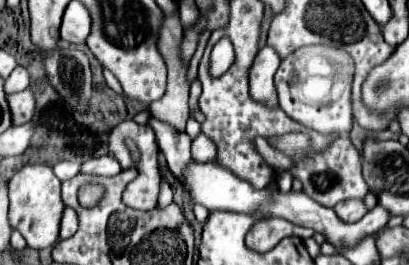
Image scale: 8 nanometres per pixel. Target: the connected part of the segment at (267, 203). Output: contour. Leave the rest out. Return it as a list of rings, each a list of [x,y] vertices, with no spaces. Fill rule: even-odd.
[[[189,161],[189,165],[185,167],[185,183],[189,187],[191,199],[197,205],[207,207],[209,211],[233,211],[233,213],[259,213],[263,217],[275,217],[275,219],[285,219],[291,221],[293,225],[301,225],[301,227],[309,227],[315,229],[319,233],[323,233],[327,237],[329,243],[341,247],[341,245],[355,245],[359,239],[363,239],[365,235],[373,235],[377,233],[381,227],[387,225],[391,213],[383,207],[383,205],[375,205],[361,221],[349,225],[343,223],[333,209],[327,209],[323,205],[319,205],[315,199],[311,199],[307,193],[303,191],[287,191],[283,193],[281,189],[253,189],[253,185],[249,185],[247,181],[239,179],[235,173],[231,173],[231,169],[225,169],[221,165],[217,165],[215,161]]]

